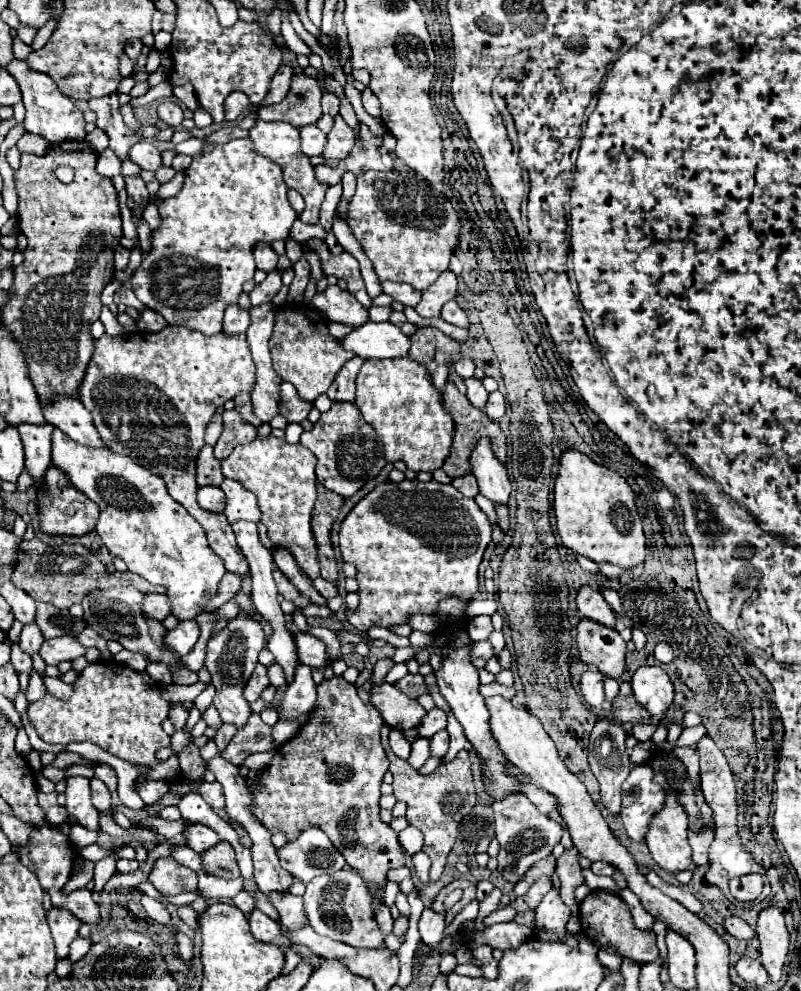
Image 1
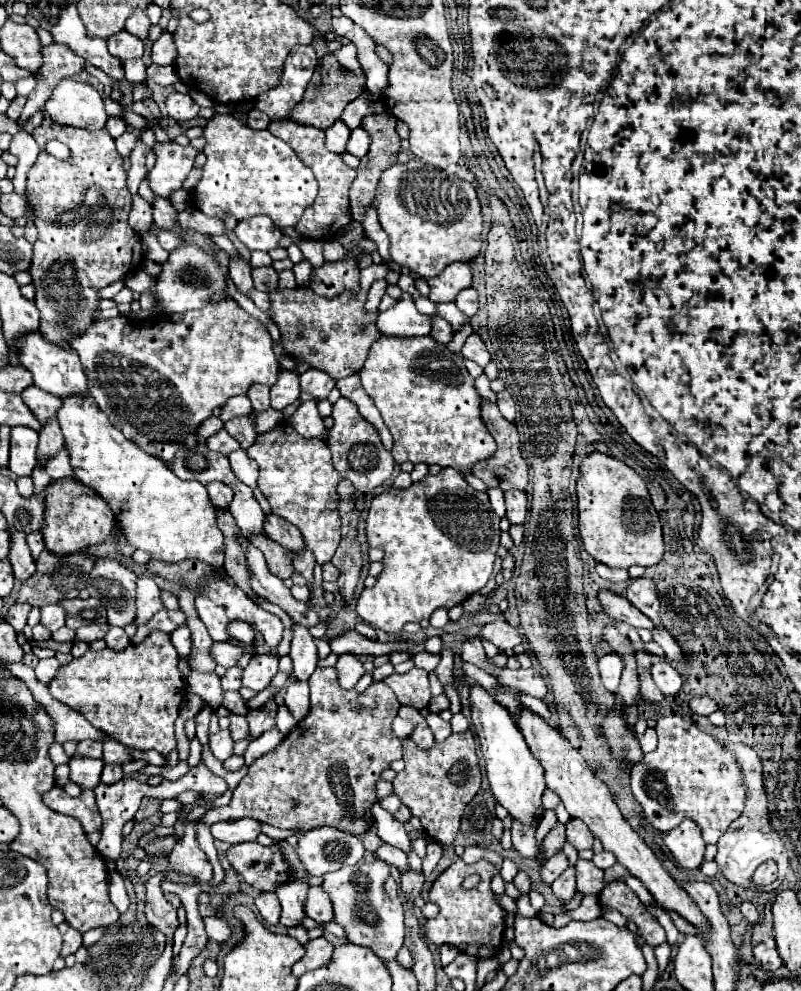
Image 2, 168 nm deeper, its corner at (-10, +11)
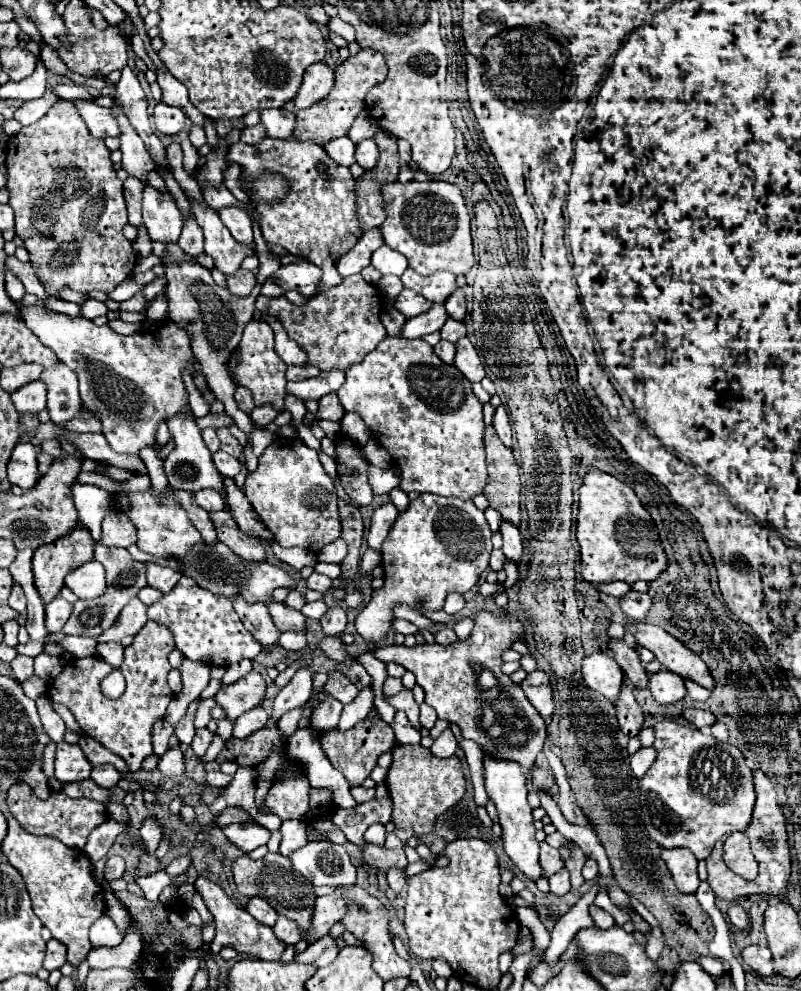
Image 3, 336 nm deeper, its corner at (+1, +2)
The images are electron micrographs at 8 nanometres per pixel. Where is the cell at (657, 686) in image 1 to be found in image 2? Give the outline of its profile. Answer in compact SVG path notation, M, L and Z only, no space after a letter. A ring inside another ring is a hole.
M667 661L655 663L651 673L653 673L655 685L661 689L663 695L675 695L681 689L681 685L683 685L683 679L681 679L679 671L673 669L671 663L667 663Z

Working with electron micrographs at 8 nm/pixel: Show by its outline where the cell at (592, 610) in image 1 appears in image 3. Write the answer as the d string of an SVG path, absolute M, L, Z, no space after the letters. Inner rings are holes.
M630 622L626 630L636 636L638 644L654 652L656 660L670 672L680 674L684 678L690 678L698 682L700 686L712 690L714 680L708 672L708 666L700 660L698 654L688 650L682 642L678 642L674 636L670 636L666 630L644 624L644 622Z

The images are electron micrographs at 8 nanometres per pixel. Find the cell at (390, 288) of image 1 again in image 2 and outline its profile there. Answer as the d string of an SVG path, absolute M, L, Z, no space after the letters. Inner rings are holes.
M369 265L361 269L361 285L357 293L343 291L337 297L321 297L309 287L275 289L269 293L271 319L281 331L283 347L291 357L305 359L311 367L329 373L333 379L343 379L357 373L369 353L373 341L381 337L377 329L377 313L365 311L367 293L373 281L385 279L387 265Z

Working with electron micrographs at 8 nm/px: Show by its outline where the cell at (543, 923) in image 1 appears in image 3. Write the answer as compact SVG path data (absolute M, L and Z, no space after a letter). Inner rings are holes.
M562 868L554 876L550 876L548 882L550 882L550 892L556 894L556 896L564 896L572 888L570 886L570 876L568 876L568 870L566 868Z

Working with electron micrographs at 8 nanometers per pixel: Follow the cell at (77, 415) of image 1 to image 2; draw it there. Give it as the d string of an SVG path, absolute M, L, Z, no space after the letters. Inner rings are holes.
M33 331L33 333L25 333L17 339L15 343L17 347L17 355L19 355L19 363L23 367L27 367L33 373L35 385L39 385L39 389L49 391L57 397L67 397L71 393L87 393L87 377L85 371L81 367L79 355L69 347L69 345L55 345L49 343L41 331Z

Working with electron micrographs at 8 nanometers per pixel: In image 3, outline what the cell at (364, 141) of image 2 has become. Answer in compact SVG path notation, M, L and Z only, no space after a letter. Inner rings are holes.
M362 140L356 144L356 162L370 170L376 166L376 160L378 160L378 146L372 142L372 140Z

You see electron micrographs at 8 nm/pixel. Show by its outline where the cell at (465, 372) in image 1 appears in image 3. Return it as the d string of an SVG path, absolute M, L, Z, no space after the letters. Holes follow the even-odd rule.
M460 338L460 340L456 342L454 366L456 366L470 382L480 382L480 380L486 376L486 374L484 374L482 358L478 356L476 348L470 344L468 338Z

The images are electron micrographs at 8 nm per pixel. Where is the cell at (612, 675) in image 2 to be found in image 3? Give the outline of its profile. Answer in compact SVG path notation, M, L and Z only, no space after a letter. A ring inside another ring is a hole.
M598 652L582 660L582 678L588 688L604 694L608 700L616 700L624 674L612 658Z

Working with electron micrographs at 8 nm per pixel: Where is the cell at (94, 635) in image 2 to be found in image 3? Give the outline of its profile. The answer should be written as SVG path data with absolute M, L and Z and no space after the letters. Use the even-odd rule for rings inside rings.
M132 598L124 606L116 622L104 634L96 636L96 640L98 642L120 642L124 636L134 636L146 624L146 620L148 620L146 606L138 598Z

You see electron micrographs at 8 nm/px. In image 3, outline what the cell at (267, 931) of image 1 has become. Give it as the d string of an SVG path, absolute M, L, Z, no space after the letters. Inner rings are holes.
M250 898L246 904L246 912L264 926L274 926L276 922L276 910L264 898Z

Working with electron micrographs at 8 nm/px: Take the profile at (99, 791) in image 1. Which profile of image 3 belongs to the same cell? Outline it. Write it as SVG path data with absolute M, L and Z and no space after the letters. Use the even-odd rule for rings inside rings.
M102 764L102 766L94 766L94 768L92 768L90 780L96 782L98 786L110 790L110 788L114 788L116 782L120 780L120 774L118 774L118 770L116 770L112 764Z

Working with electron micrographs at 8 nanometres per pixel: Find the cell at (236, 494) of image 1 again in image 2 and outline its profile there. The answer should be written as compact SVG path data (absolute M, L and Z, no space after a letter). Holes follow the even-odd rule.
M237 449L229 455L229 461L231 461L231 467L233 467L233 473L239 477L239 481L243 481L245 485L249 485L251 489L255 489L257 485L257 475L259 475L259 469L255 465L255 459L251 459L245 449Z

